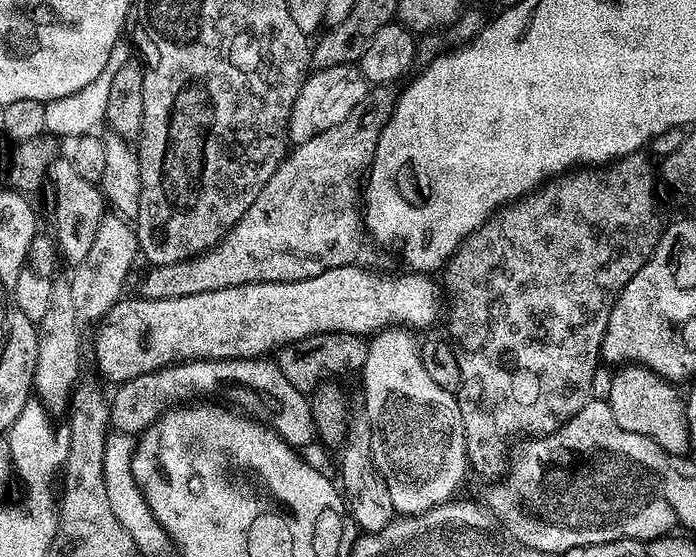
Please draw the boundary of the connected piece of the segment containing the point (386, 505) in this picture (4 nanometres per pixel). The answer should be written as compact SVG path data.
M353 415L348 425L348 436L345 438L340 454L340 481L343 493L347 498L350 515L356 521L357 527L364 532L377 532L395 517L396 511L390 497L389 486L382 477L374 462L372 446L372 424L367 415Z

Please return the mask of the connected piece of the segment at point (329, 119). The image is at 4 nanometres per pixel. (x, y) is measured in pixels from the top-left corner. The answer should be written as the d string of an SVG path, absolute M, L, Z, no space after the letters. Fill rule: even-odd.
M339 64L313 71L304 81L302 90L292 107L292 113L288 119L288 140L293 145L306 142L314 138L314 134L322 134L330 130L330 126L338 126L362 98L370 90L370 85L360 73L359 67L350 64Z

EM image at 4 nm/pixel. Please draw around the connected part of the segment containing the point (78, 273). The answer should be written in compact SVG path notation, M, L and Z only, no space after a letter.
M105 214L98 222L98 235L86 254L86 262L75 265L70 272L70 290L74 297L74 310L81 321L99 322L125 295L124 282L132 263L138 260L140 243L136 229L120 214Z

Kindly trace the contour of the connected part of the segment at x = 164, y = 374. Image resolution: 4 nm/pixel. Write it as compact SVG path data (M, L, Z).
M272 358L250 360L190 360L169 364L150 374L125 380L115 389L110 403L111 427L135 437L149 428L157 417L171 406L177 405L183 396L206 398L210 392L224 392L233 405L254 418L267 421L293 446L314 436L312 405L309 397L290 384L286 374Z

